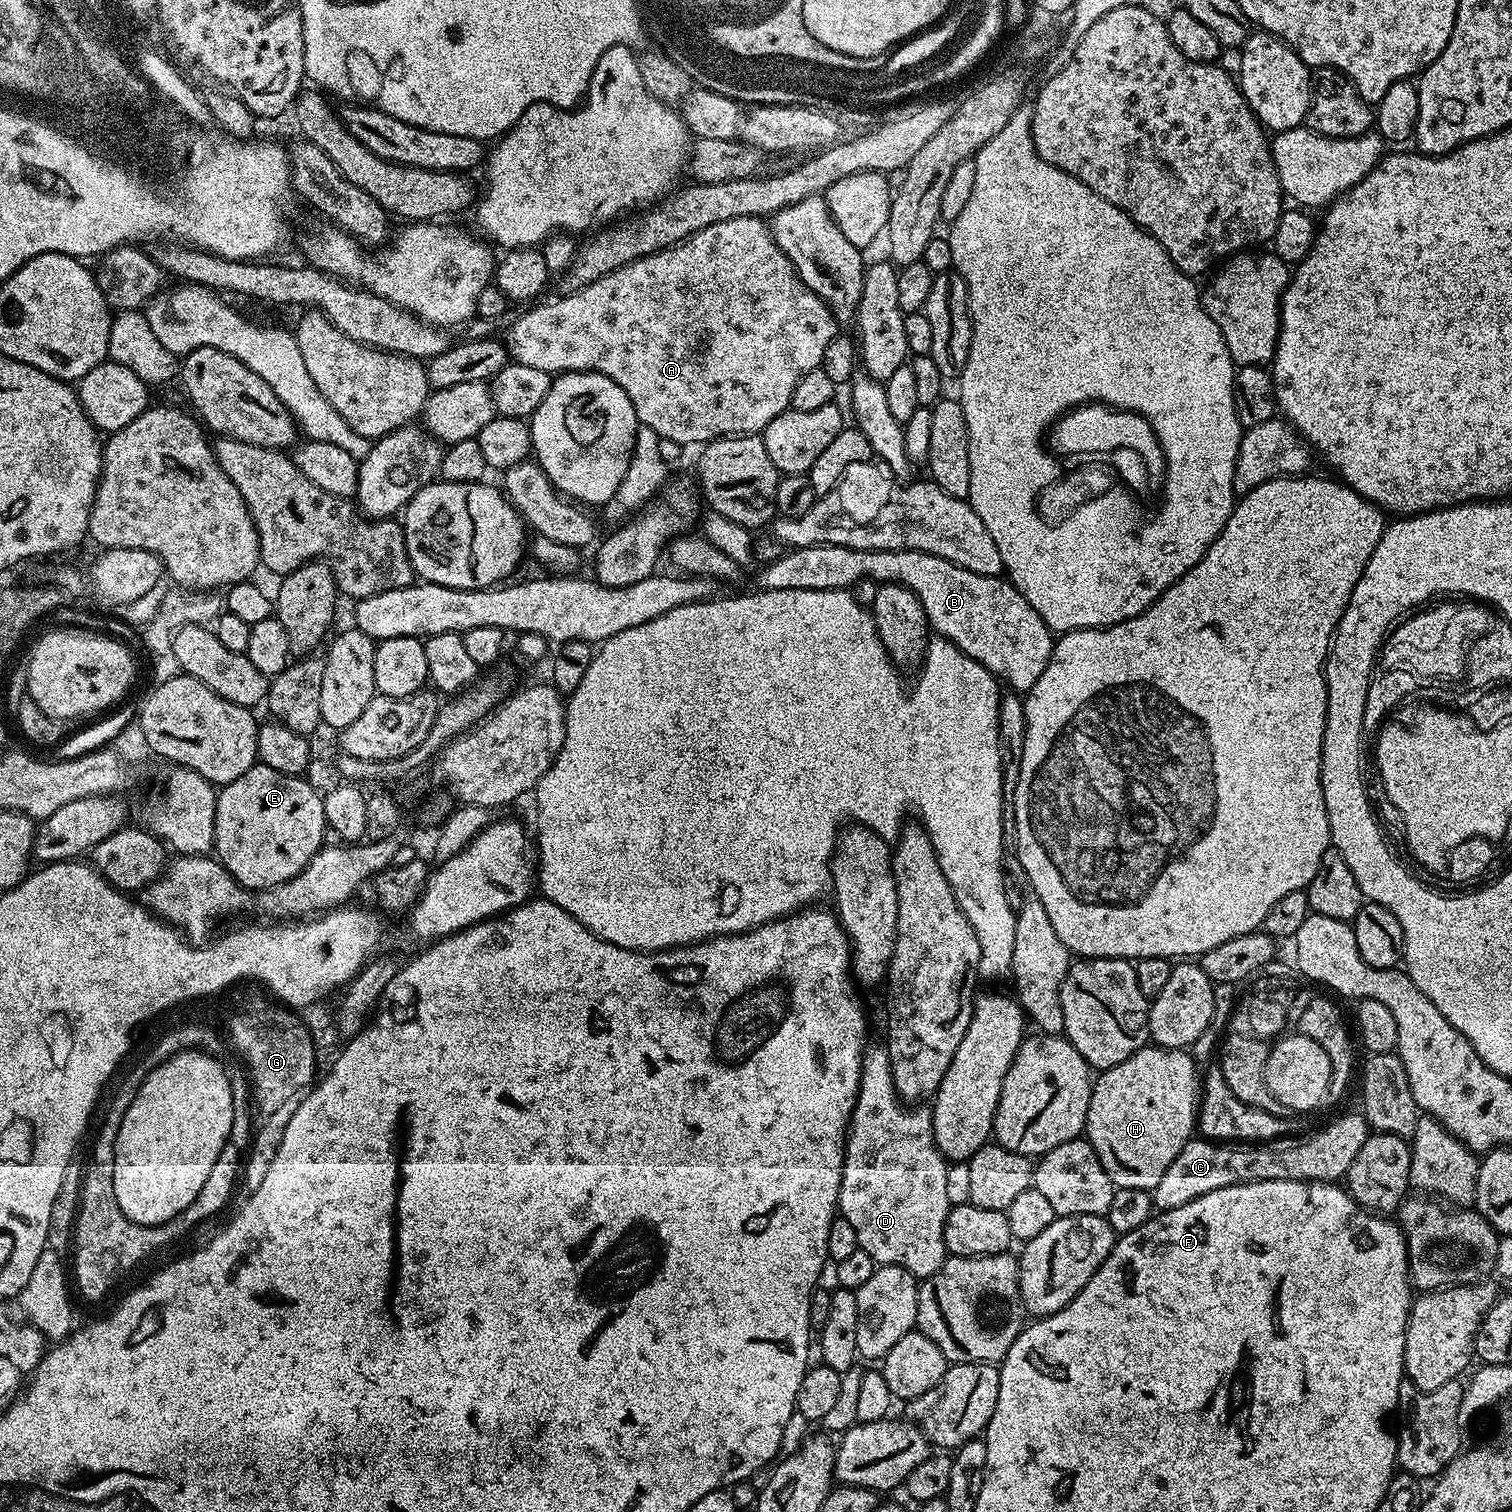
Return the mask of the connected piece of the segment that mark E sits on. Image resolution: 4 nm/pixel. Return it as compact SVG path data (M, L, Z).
M258 762L241 778L219 789L214 810L214 856L243 888L263 890L278 886L294 878L306 867L310 858L325 847L328 823L324 817L323 795L306 781L305 777L282 774Z

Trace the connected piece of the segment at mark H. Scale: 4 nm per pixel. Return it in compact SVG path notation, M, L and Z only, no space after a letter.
M1145 1046L1113 1068L1105 1068L1095 1077L1088 1107L1086 1138L1094 1146L1106 1174L1117 1188L1151 1190L1162 1182L1170 1162L1186 1142L1193 1139L1198 1124L1198 1065L1191 1051L1182 1048Z

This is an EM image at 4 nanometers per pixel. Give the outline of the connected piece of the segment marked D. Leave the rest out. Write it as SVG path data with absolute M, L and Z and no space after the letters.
M869 1047L864 1053L864 1061L860 1067L860 1089L856 1095L856 1105L852 1111L852 1119L848 1122L848 1133L844 1145L844 1165L842 1166L842 1182L840 1183L840 1203L838 1205L839 1215L850 1222L855 1236L858 1237L858 1248L866 1250L870 1258L874 1258L877 1266L882 1264L897 1264L902 1266L911 1276L923 1278L933 1276L944 1264L946 1259L946 1249L944 1247L944 1227L948 1217L949 1203L946 1198L946 1170L949 1161L944 1159L944 1155L936 1148L934 1134L932 1133L932 1109L928 1106L909 1106L905 1101L896 1095L894 1078L890 1070L890 1058L887 1047Z

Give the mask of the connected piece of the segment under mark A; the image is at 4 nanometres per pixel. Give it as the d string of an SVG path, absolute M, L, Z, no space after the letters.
M747 216L746 218L730 218L730 222L714 222L714 226L706 226L706 230L698 230L688 239L683 240L680 244L675 244L672 248L663 248L660 252L655 252L649 256L638 258L634 262L630 262L626 266L622 266L618 270L614 270L610 274L606 274L602 278L598 278L594 282L590 282L586 286L582 286L577 292L568 292L563 294L557 300L548 300L545 304L536 302L531 305L529 312L524 312L512 325L508 328L508 340L506 339L506 347L509 357L514 358L515 363L522 366L535 366L538 370L546 370L553 374L562 372L597 372L606 378L610 378L614 382L618 382L618 386L622 386L622 390L626 390L626 398L630 398L630 402L636 411L636 419L641 425L644 424L652 432L657 432L660 440L670 439L683 446L689 444L697 444L703 446L718 440L722 436L755 436L763 433L765 426L770 422L774 422L774 418L778 418L778 414L788 411L792 403L792 395L794 394L794 386L798 386L802 374L810 374L810 370L820 367L822 362L822 354L826 354L826 346L830 346L830 342L838 334L838 325L836 317L832 315L831 307L818 294L814 294L810 290L810 286L806 286L806 282L802 282L802 278L797 274L796 267L790 262L790 258L786 258L786 254L782 254L782 250L774 242L771 227L759 216Z

